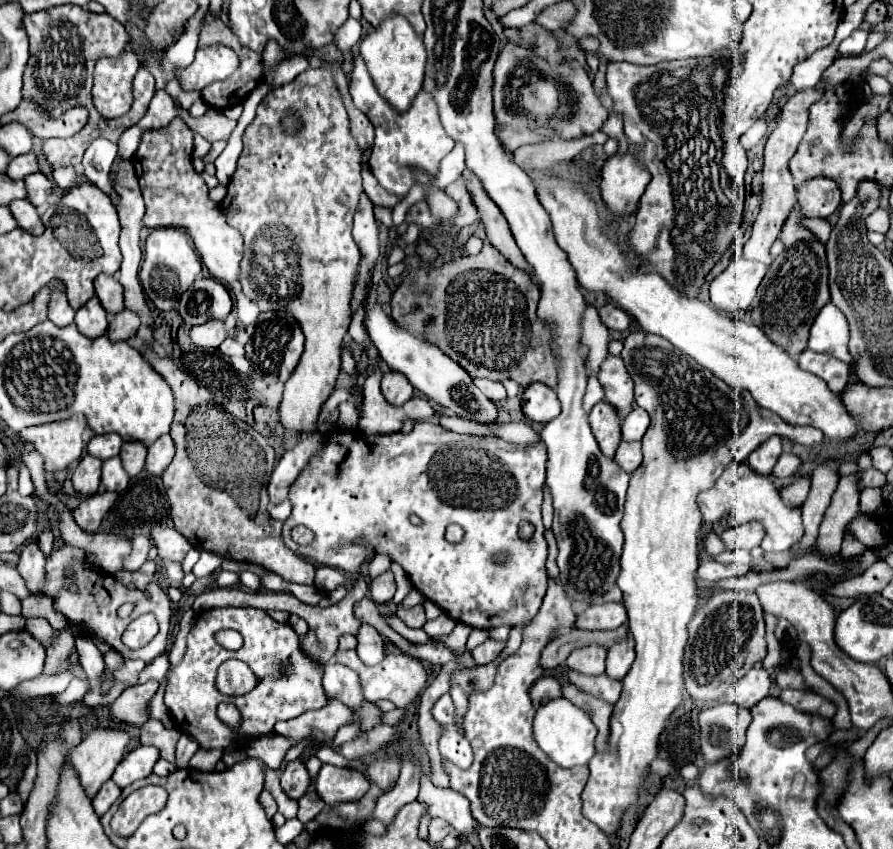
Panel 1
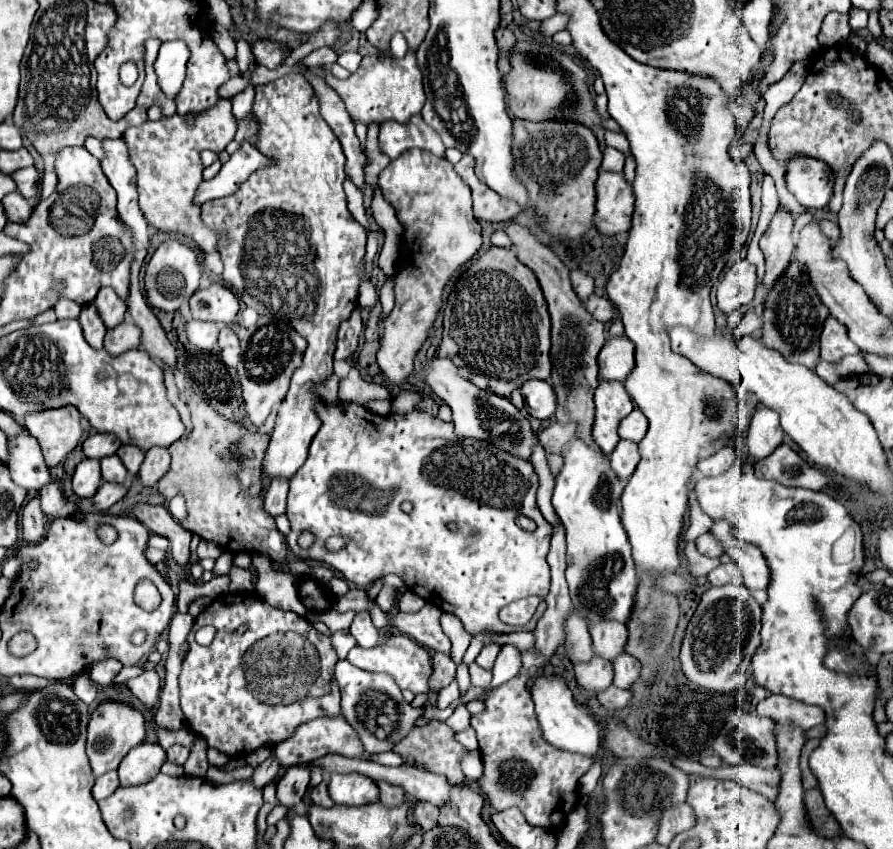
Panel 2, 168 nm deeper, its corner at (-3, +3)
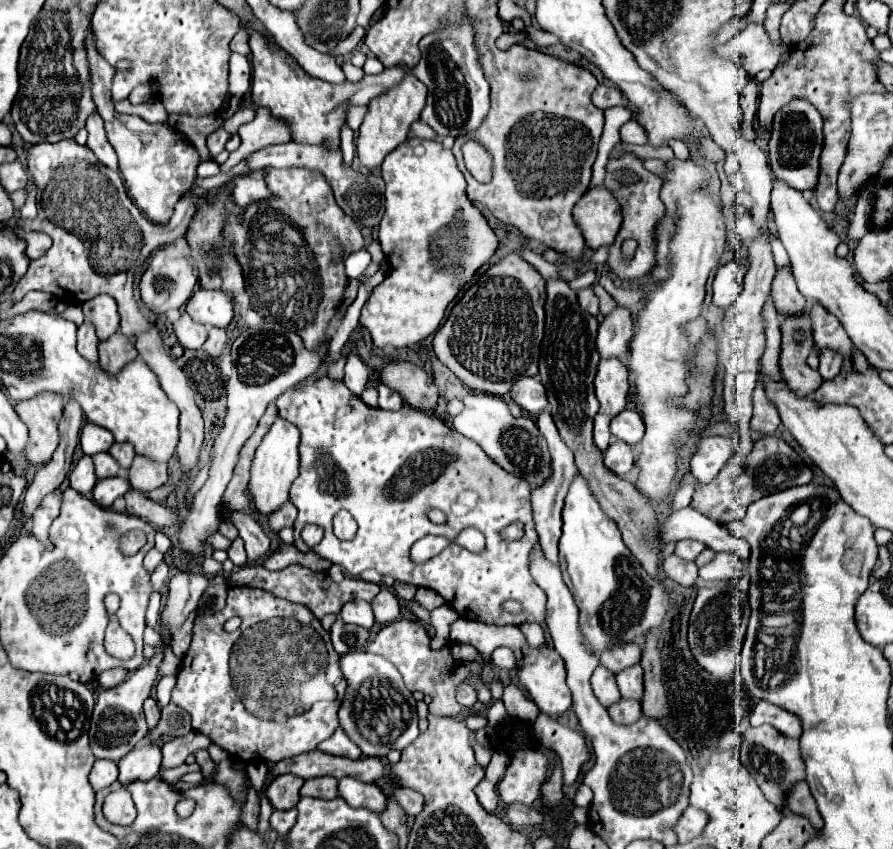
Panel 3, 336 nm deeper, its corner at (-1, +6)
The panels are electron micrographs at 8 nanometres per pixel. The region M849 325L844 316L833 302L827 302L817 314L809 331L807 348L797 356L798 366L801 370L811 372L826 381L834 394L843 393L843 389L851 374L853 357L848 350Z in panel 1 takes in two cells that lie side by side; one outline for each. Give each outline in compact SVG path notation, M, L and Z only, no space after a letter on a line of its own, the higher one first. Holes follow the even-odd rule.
M827 302L817 314L809 331L807 347L818 353L832 355L847 364L853 363L848 350L849 325L833 302Z
M808 347L797 356L797 361L801 370L811 372L811 374L822 378L822 381L826 381L834 394L843 393L851 374L851 365L847 362L833 358L832 355L826 353L814 352Z

